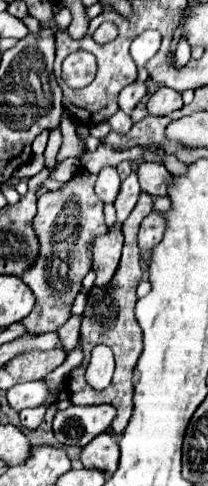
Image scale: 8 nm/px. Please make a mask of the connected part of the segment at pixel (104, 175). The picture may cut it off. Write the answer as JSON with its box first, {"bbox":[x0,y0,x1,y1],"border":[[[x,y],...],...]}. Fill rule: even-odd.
{"bbox":[95,167,119,203],"border":[[[103,167],[97,175],[97,183],[95,183],[95,193],[101,197],[103,203],[113,203],[115,197],[119,195],[119,173],[113,167]]]}

